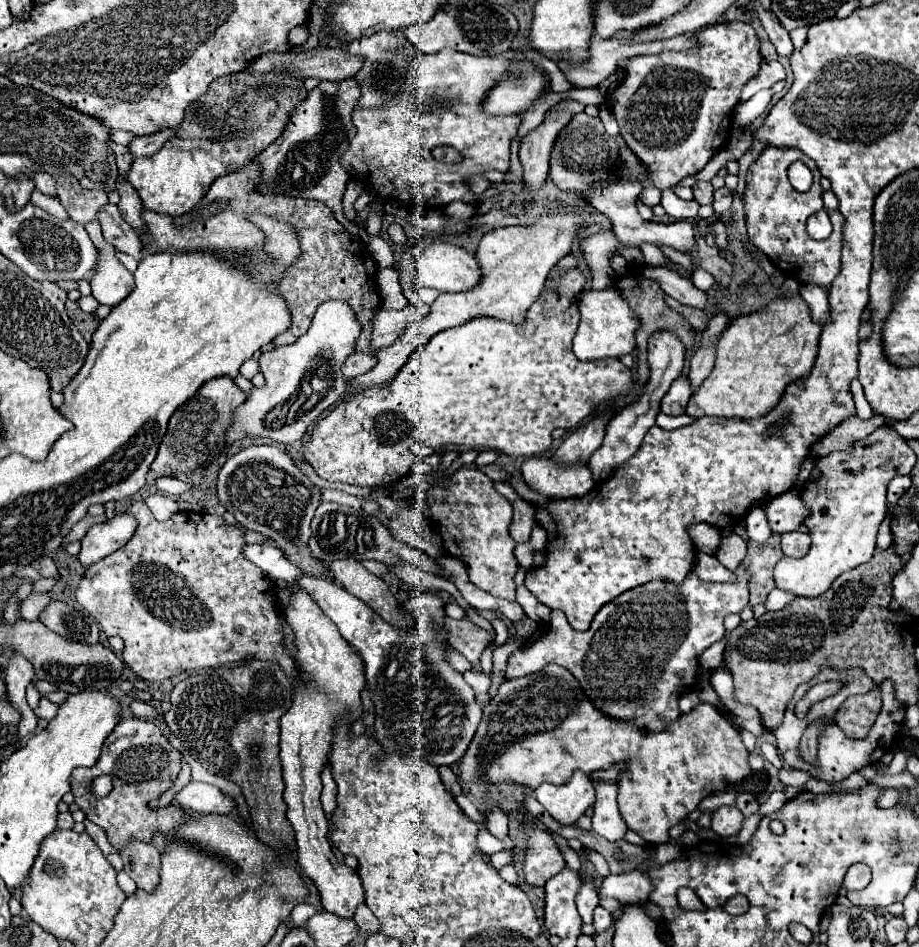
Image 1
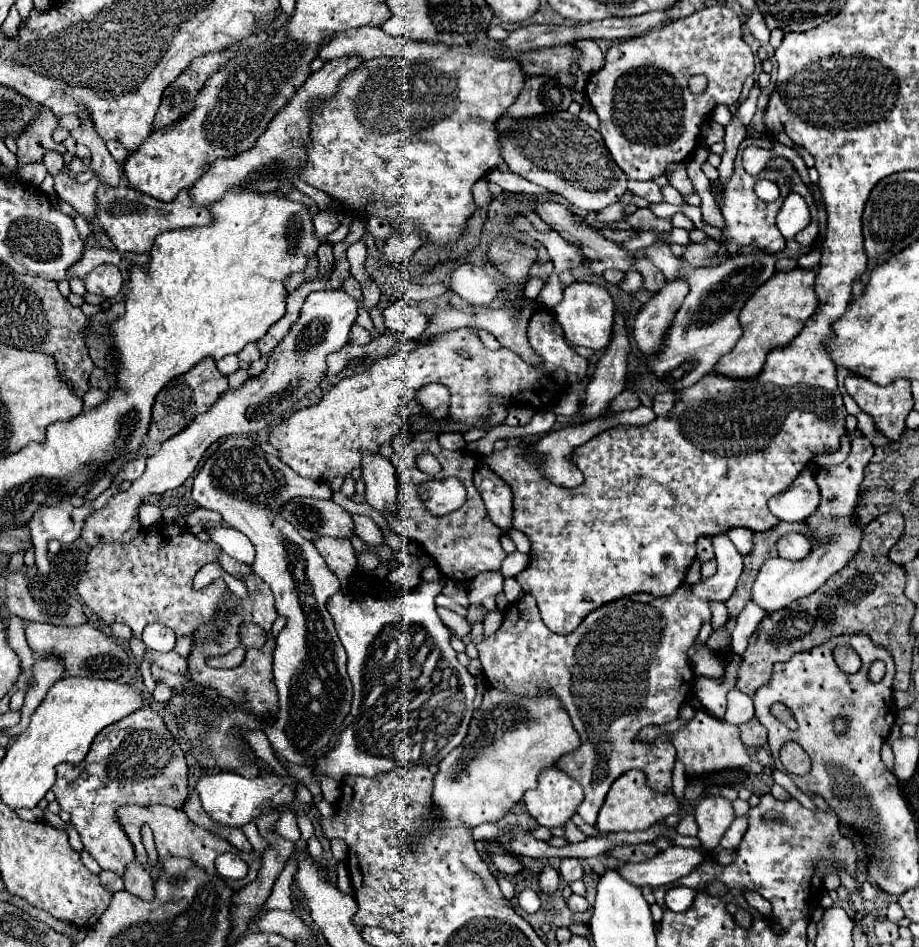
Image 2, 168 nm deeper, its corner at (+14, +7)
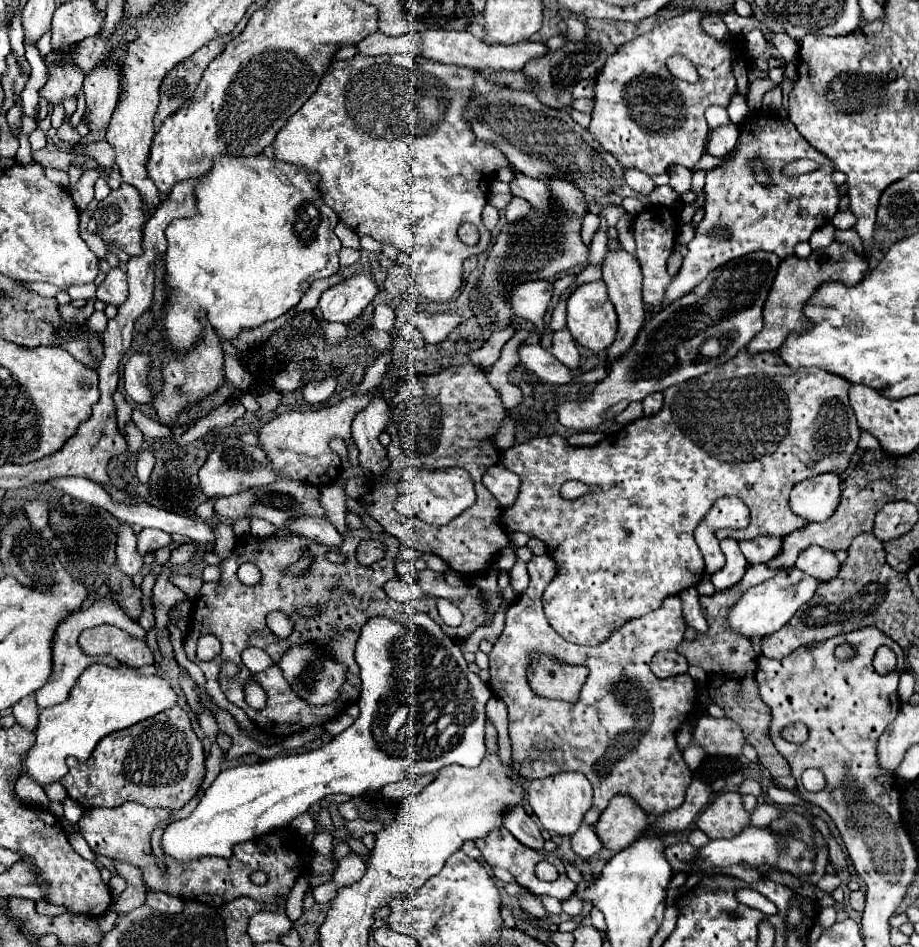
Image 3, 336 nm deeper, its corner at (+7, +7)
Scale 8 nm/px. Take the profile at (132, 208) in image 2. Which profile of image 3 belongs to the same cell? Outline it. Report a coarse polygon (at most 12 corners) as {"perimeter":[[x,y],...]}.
{"perimeter":[[123,183],[99,201],[97,235],[129,257],[141,255],[147,215]]}

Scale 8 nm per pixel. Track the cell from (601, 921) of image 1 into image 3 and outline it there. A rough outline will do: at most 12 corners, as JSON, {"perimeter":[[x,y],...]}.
{"perimeter":[[573,895],[563,903],[563,911],[569,917],[583,913],[583,903]]}

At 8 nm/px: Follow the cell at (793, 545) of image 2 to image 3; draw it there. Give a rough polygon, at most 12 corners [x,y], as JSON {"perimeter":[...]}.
{"perimeter":[[809,547],[797,569],[827,583],[837,577],[841,563],[823,547]]}

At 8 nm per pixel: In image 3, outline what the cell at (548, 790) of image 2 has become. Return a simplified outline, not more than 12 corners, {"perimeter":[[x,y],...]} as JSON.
{"perimeter":[[579,771],[527,781],[525,797],[547,831],[571,837],[591,807]]}

